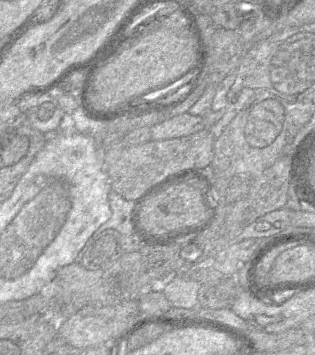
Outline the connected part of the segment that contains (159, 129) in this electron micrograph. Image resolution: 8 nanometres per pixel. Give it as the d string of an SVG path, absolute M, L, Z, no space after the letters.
M182 113L151 127L152 140L164 140L188 136L205 129L205 120L201 116Z

